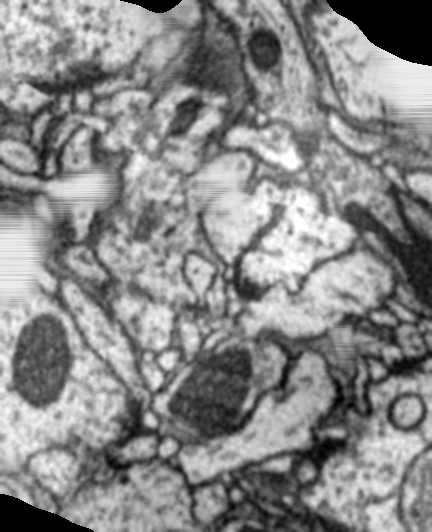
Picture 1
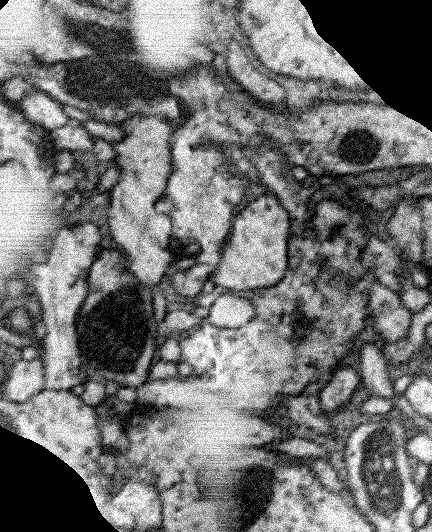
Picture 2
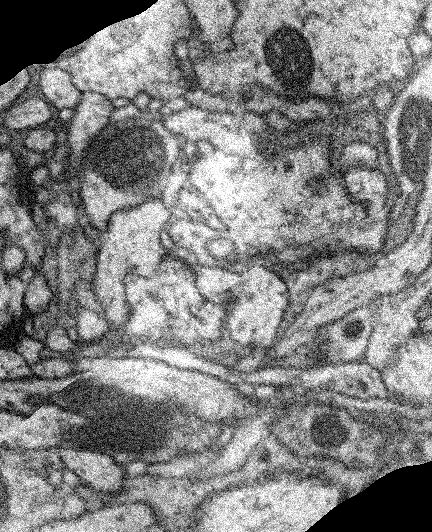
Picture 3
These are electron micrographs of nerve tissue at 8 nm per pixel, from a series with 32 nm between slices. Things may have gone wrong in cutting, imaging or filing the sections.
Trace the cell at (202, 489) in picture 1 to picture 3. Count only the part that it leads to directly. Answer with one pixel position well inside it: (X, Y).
(56, 85)

